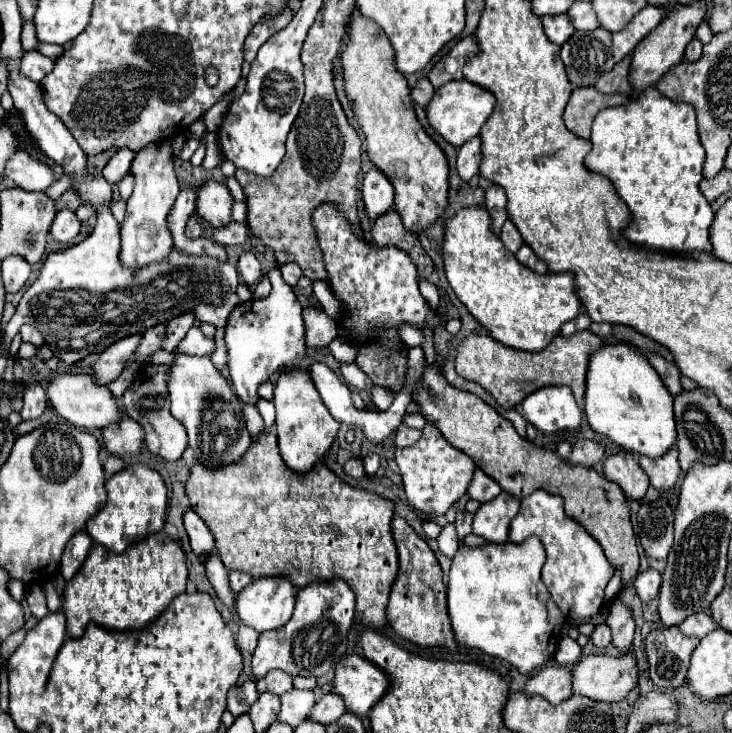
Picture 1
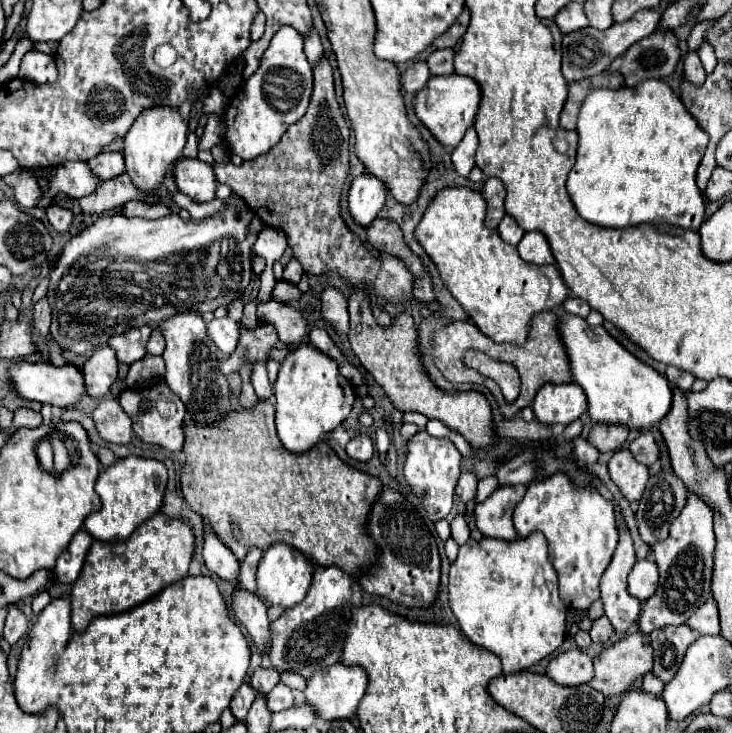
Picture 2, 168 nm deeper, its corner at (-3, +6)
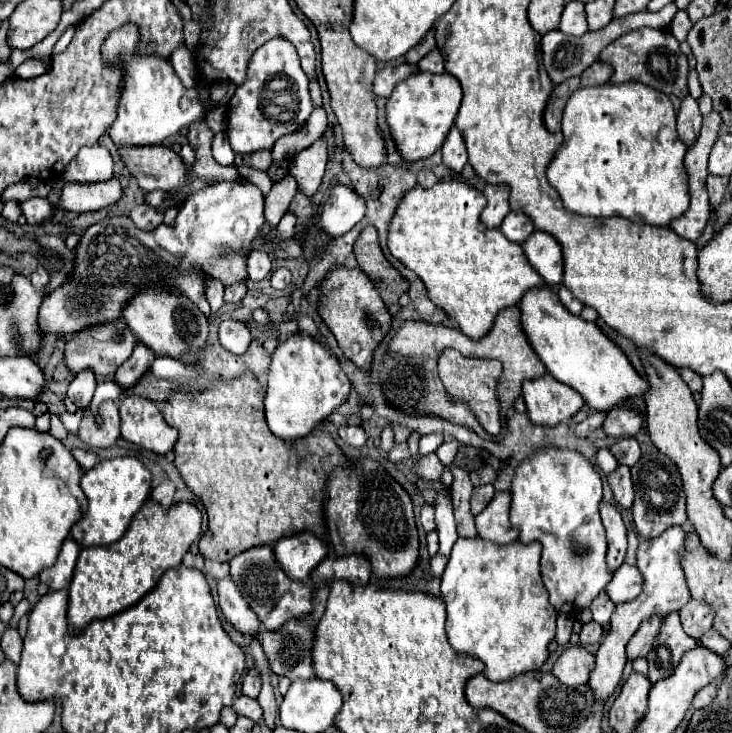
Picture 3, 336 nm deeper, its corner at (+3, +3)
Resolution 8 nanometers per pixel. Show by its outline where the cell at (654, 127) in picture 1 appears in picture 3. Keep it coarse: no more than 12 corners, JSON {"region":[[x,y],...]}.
{"region":[[581,87],[547,181],[587,217],[687,211],[669,97]]}

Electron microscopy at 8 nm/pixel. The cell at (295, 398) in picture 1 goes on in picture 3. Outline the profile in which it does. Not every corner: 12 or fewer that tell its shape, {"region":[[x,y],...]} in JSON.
{"region":[[311,335],[271,357],[269,429],[305,437],[351,383]]}

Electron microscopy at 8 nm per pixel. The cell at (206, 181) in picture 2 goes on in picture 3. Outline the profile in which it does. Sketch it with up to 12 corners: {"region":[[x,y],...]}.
{"region":[[119,147],[143,191],[191,185],[169,147]]}

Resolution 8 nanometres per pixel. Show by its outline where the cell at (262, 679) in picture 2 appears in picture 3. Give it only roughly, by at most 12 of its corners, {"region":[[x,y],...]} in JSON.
{"region":[[251,667],[241,683],[247,697],[257,699],[261,673]]}

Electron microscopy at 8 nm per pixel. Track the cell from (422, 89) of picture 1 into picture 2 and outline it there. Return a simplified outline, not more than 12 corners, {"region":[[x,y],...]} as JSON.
{"region":[[415,62],[401,74],[405,92],[419,92],[431,74],[427,62]]}

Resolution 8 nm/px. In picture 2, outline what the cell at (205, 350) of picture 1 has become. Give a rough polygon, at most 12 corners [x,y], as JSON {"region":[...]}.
{"region":[[215,318],[207,336],[225,356],[239,340],[237,322]]}

